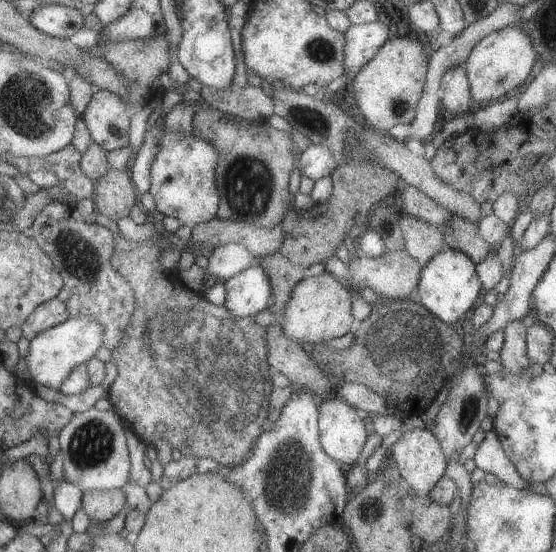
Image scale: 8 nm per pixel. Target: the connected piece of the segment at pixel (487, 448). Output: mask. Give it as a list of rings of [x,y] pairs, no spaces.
[[[493,430],[484,432],[484,438],[477,444],[476,452],[473,456],[474,465],[485,473],[491,473],[501,482],[513,486],[517,490],[529,490],[529,484],[515,471],[513,464],[508,460],[507,455],[502,450],[497,434]]]

